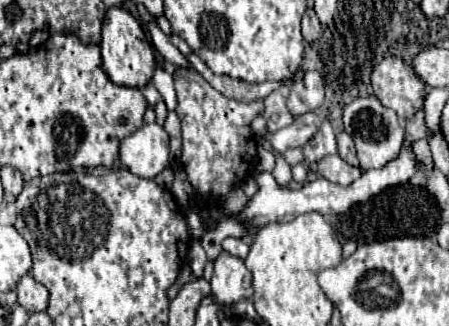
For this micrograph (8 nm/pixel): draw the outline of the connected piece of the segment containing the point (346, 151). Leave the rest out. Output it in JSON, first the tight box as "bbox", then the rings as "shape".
{"bbox":[337,133,359,165],"shape":[[[339,133],[337,135],[337,147],[339,147],[339,155],[341,155],[341,159],[343,161],[347,161],[347,163],[351,163],[351,165],[359,165],[359,161],[357,161],[357,155],[355,155],[355,145],[353,145],[353,139],[351,139],[351,135],[349,133]]]}

